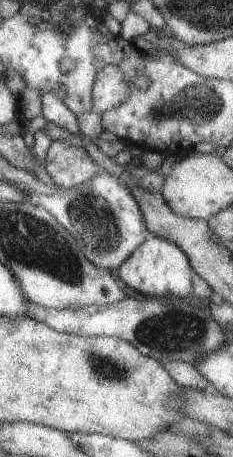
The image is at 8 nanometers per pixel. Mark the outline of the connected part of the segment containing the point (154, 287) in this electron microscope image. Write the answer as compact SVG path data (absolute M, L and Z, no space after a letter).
M149 233L146 240L138 247L127 261L118 269L118 277L129 288L146 295L165 297L167 293L187 298L191 293L193 267L187 254L175 242Z

